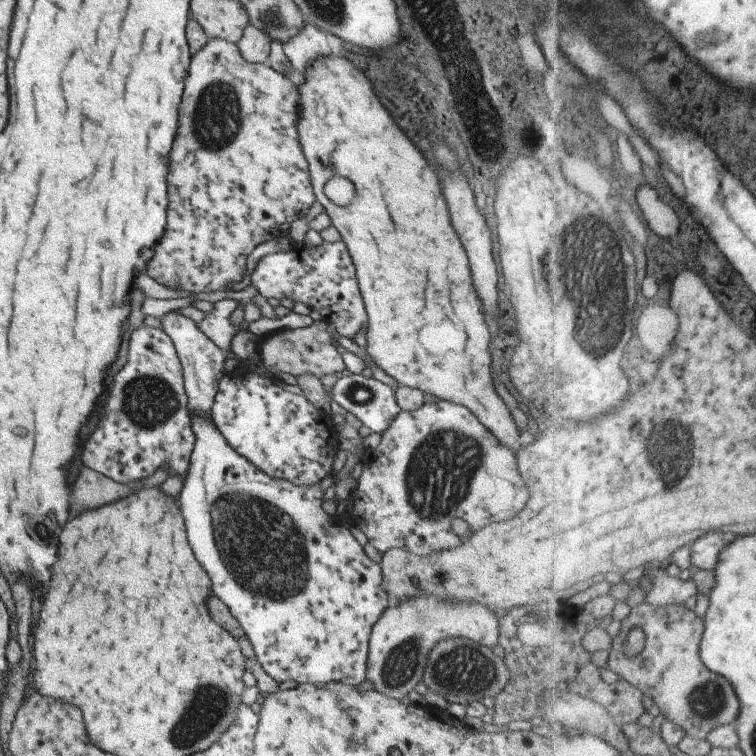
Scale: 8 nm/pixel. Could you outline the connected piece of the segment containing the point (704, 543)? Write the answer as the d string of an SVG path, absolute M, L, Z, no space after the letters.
M710 533L692 544L692 564L699 569L714 570L716 572L722 553L738 540L736 534Z

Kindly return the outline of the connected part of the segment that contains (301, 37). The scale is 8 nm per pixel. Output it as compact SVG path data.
M305 22L303 27L285 42L283 50L291 66L298 68L302 73L316 57L320 55L333 56L326 32Z

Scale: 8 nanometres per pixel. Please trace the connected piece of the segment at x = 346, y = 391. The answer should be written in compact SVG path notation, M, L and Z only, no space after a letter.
M353 373L351 376L338 379L331 388L331 395L344 410L354 415L362 426L368 426L372 432L383 433L401 411L395 399L395 392L390 386L362 373Z

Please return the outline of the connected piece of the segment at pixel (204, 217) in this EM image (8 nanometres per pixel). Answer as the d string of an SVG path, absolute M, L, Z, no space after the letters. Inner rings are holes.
M212 37L192 56L190 72L188 72L188 78L186 78L184 96L182 96L182 104L180 104L178 136L176 136L172 152L170 152L170 176L168 176L170 208L168 208L167 225L164 236L157 242L158 250L154 248L156 256L146 268L150 278L154 278L158 284L163 284L167 288L174 288L175 284L176 288L181 288L186 292L196 292L196 294L200 294L200 292L210 294L210 292L216 292L216 290L229 291L226 289L228 284L231 282L238 284L242 280L242 276L246 271L246 260L258 244L288 234L290 224L307 214L311 204L314 204L317 198L312 188L309 166L299 143L297 131L297 120L299 119L298 95L297 86L284 73L272 69L268 63L247 61L241 55L236 43Z

